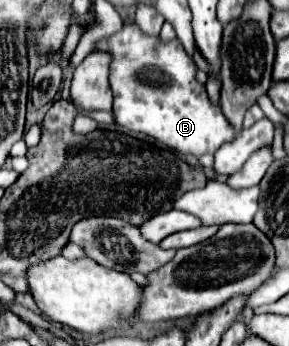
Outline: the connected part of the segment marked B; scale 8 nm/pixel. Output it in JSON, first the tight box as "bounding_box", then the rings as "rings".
{"bounding_box":[94,17,236,159],"rings":[[[134,17],[122,19],[122,29],[102,37],[96,41],[94,51],[108,53],[112,57],[110,61],[110,87],[114,93],[114,121],[120,129],[128,133],[144,133],[152,137],[156,143],[162,143],[164,147],[172,151],[180,151],[182,155],[196,155],[198,159],[204,153],[216,153],[220,145],[232,141],[236,131],[228,125],[226,117],[222,115],[218,105],[212,105],[206,97],[204,85],[196,85],[196,77],[192,69],[192,61],[188,61],[188,55],[184,55],[184,47],[180,41],[162,41],[158,35],[144,33]]]}

